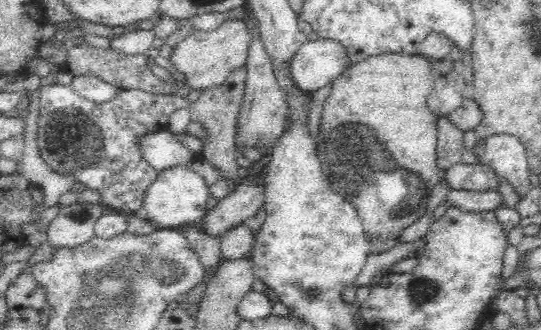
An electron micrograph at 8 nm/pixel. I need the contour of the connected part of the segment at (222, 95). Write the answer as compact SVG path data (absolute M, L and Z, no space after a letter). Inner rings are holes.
M242 65L235 69L230 75L226 76L224 83L212 88L206 88L194 102L188 105L190 120L200 123L205 129L204 152L202 157L208 160L216 170L224 174L224 180L235 182L242 174L241 169L236 163L238 157L236 151L236 125L239 109L243 103L245 94L245 79L247 67Z

